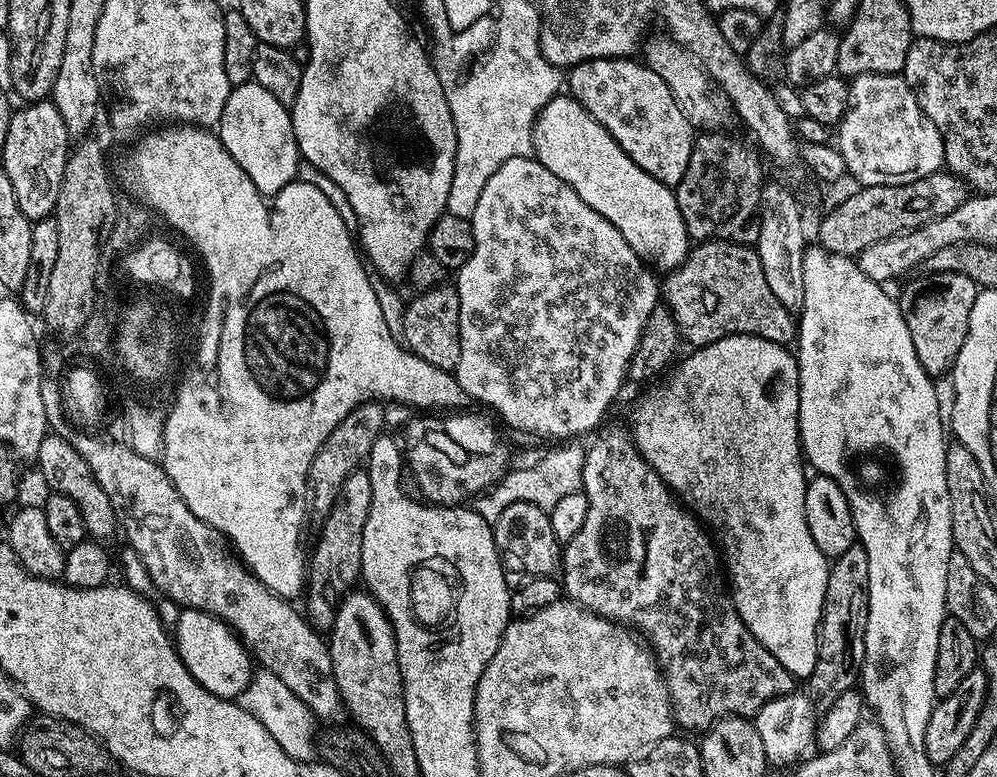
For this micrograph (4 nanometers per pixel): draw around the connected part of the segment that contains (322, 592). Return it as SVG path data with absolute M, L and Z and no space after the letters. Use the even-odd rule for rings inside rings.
M357 470L350 474L350 478L346 478L346 482L342 482L338 498L331 501L330 514L319 525L320 537L316 540L316 549L312 552L312 561L308 564L308 576L306 575L306 616L317 630L330 630L334 626L340 604L361 579L362 534L366 530L366 518L370 514L371 497L367 471Z

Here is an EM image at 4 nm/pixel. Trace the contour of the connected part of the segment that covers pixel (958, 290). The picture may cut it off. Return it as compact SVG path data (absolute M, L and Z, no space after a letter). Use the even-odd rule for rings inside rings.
M947 272L946 274L924 274L921 280L912 280L903 285L898 297L902 314L906 318L906 330L910 330L910 338L914 338L914 350L918 354L918 362L922 362L922 370L933 378L951 373L956 364L958 354L966 342L966 334L970 326L970 310L974 310L974 302L978 286L966 274Z

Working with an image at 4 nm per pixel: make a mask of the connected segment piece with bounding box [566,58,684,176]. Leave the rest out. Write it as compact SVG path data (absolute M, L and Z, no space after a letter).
M617 58L587 60L575 64L567 73L566 88L572 99L577 100L612 135L619 151L623 152L641 173L651 176L652 168L660 172L660 168L668 168L668 164L684 164L684 156L680 156L680 160L668 160L668 148L676 148L676 144L668 140L668 128L672 128L672 112L668 112L668 108L672 108L674 98L666 82L662 82L662 78L658 78L658 74L654 74L654 70L650 70L647 64L635 64L636 62L632 58Z

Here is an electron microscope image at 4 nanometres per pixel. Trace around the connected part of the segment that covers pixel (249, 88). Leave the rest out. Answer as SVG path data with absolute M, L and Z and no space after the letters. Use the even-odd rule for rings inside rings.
M249 82L233 87L223 107L218 135L225 150L246 170L261 196L272 198L297 177L300 155L291 111L260 84ZM233 144L246 152L238 151Z

